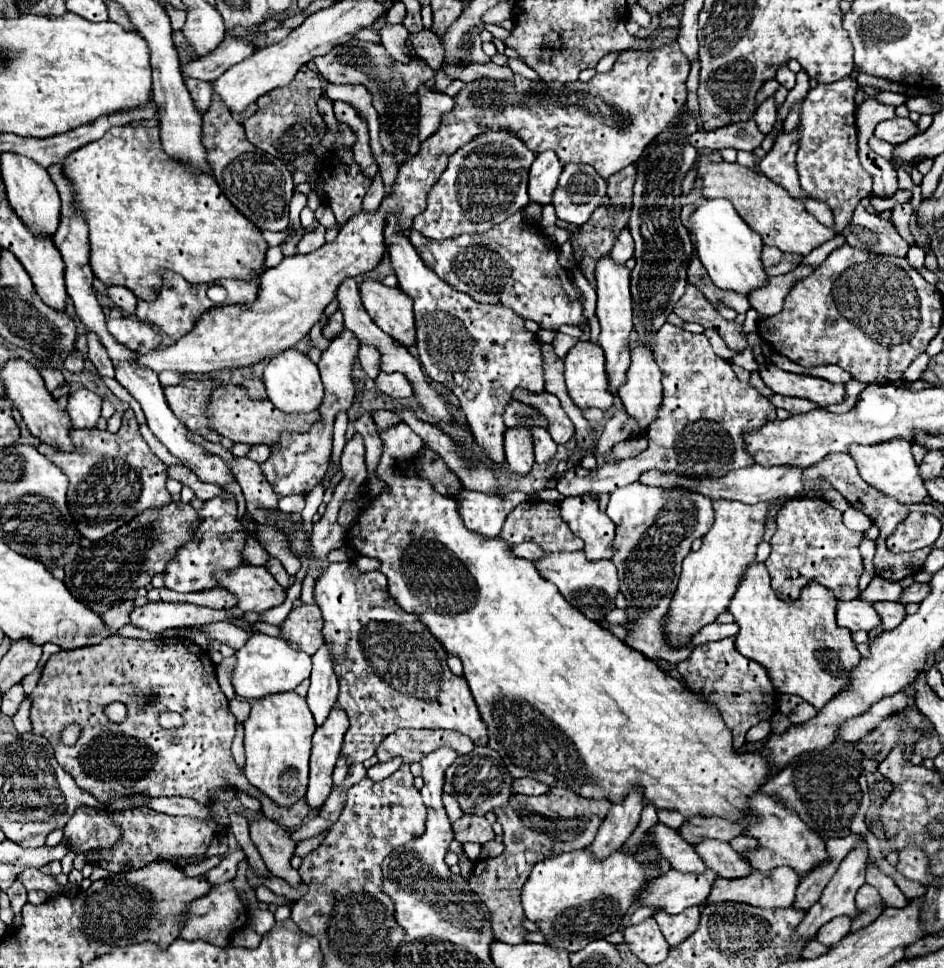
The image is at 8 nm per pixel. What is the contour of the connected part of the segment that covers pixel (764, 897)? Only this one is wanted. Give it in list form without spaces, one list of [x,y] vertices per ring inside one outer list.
[[[774,867],[768,875],[764,875],[762,871],[752,871],[750,875],[746,875],[746,877],[740,877],[740,879],[724,879],[724,877],[718,877],[716,879],[716,883],[714,883],[714,887],[712,887],[712,893],[710,893],[710,899],[706,901],[706,903],[710,903],[710,901],[740,901],[740,903],[748,903],[748,905],[756,905],[756,907],[762,907],[762,909],[776,909],[776,907],[792,907],[794,905],[794,899],[796,899],[796,887],[798,887],[798,883],[800,883],[800,873],[798,871],[794,871],[792,867]]]

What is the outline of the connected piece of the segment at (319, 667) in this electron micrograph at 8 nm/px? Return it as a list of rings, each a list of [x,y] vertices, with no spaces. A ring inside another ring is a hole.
[[[324,643],[312,655],[312,675],[310,675],[310,689],[308,689],[308,707],[316,719],[316,725],[322,725],[336,705],[338,697],[338,679],[334,673],[334,659],[332,647]]]

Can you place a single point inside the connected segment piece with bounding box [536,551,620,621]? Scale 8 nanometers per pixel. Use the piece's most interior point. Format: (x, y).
(586, 584)

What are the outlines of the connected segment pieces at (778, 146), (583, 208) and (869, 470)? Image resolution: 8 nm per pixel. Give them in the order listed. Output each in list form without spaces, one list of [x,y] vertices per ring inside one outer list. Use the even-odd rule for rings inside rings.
[[[796,131],[780,133],[774,141],[772,151],[758,163],[758,167],[768,179],[782,185],[784,189],[790,189],[792,195],[806,199],[802,195],[802,189],[798,187],[798,173],[794,167],[796,149],[798,149],[798,133]]]
[[[586,163],[566,165],[552,195],[556,217],[574,225],[586,223],[606,199],[606,181]]]
[[[896,439],[894,443],[882,443],[878,447],[852,447],[850,455],[858,463],[858,471],[866,483],[882,491],[884,495],[900,501],[900,503],[922,503],[928,495],[920,475],[918,475],[918,465],[914,463],[910,443],[904,439]]]

